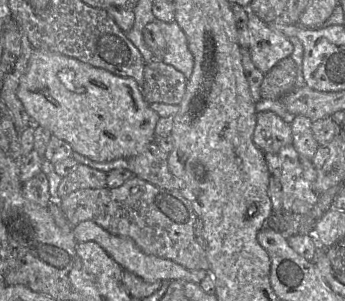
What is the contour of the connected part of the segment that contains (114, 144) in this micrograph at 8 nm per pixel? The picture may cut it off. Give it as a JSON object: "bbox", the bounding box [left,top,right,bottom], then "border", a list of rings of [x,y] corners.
{"bbox":[17,49,159,162],"border":[[[33,49],[27,70],[20,79],[17,96],[32,123],[50,130],[52,135],[67,142],[73,151],[96,162],[127,159],[155,142],[159,116],[145,101],[140,86],[131,77],[121,77],[59,53]]]}

